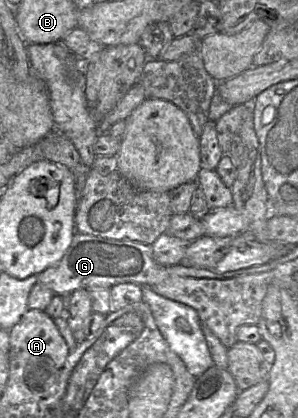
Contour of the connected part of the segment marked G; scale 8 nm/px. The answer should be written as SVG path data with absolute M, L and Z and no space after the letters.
M76 233L69 248L61 260L37 275L37 283L51 289L55 295L70 295L78 289L91 291L99 288L111 288L120 283L137 283L140 286L153 287L164 281L169 275L169 267L159 264L152 251L152 246L131 240L112 240L107 238Z

